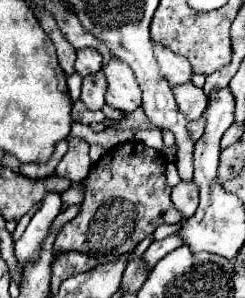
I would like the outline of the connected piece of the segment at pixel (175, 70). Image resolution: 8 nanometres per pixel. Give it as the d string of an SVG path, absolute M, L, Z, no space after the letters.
M153 42L155 48L155 58L159 64L159 72L161 76L171 82L171 84L187 84L191 80L191 66L187 64L187 60L183 60L181 56L175 56L169 48L165 48L159 42Z

